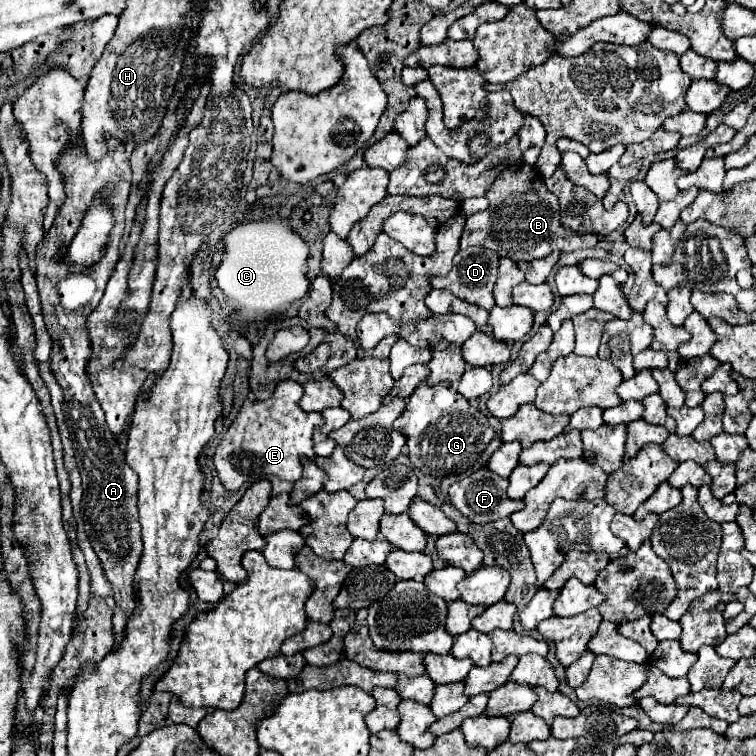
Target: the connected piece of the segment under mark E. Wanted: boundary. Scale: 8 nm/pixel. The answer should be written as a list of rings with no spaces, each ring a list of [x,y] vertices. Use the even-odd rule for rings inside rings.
[[[280,380],[272,398],[264,402],[246,400],[242,404],[212,458],[220,482],[228,492],[238,492],[244,482],[256,482],[264,476],[278,476],[280,480],[296,482],[302,476],[300,458],[316,458],[312,450],[312,430],[314,426],[324,424],[324,416],[320,412],[304,412],[298,406],[302,394],[304,388],[298,382]]]

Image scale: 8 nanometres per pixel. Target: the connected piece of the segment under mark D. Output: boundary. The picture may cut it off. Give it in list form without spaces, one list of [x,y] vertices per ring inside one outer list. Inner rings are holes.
[[[472,246],[460,250],[454,256],[454,264],[448,276],[432,280],[434,288],[450,290],[454,296],[468,300],[484,310],[494,306],[492,288],[498,276],[498,256],[492,250]]]

